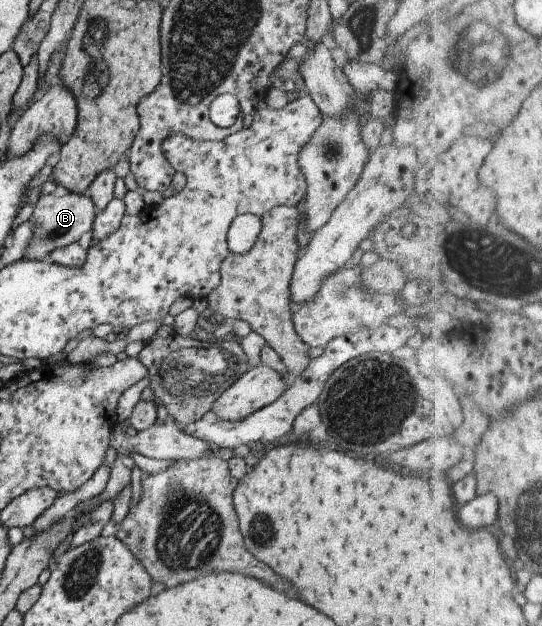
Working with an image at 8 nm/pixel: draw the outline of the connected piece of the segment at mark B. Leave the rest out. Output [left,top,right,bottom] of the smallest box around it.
[22,193,96,261]

